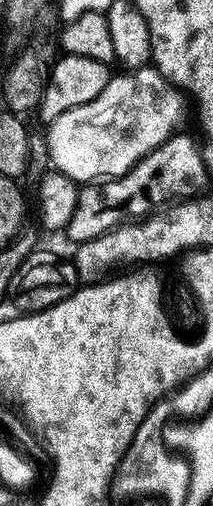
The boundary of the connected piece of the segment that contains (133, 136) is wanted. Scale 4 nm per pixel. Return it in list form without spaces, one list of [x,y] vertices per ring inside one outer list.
[[[149,65],[133,70],[131,73],[113,74],[112,80],[86,105],[78,105],[54,122],[47,124],[46,140],[51,166],[83,185],[93,181],[103,181],[109,177],[124,175],[142,157],[158,149],[167,139],[172,138],[180,123],[180,114],[184,111],[185,100],[181,92],[168,80],[160,76],[155,66]]]

